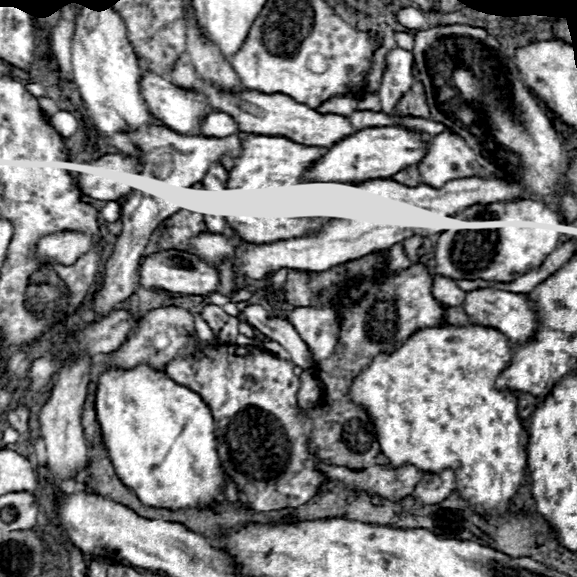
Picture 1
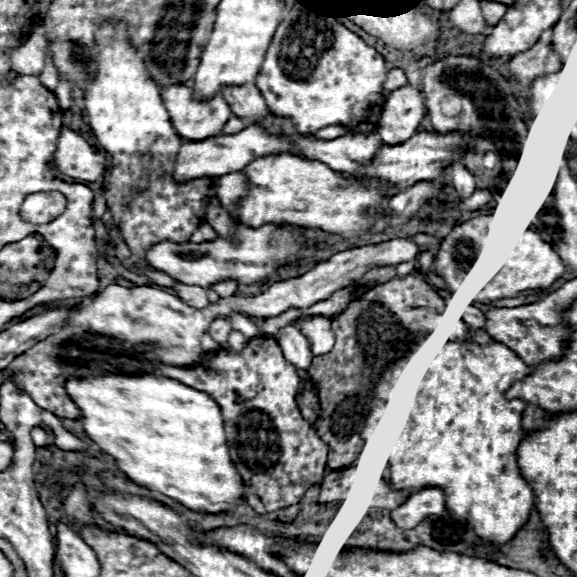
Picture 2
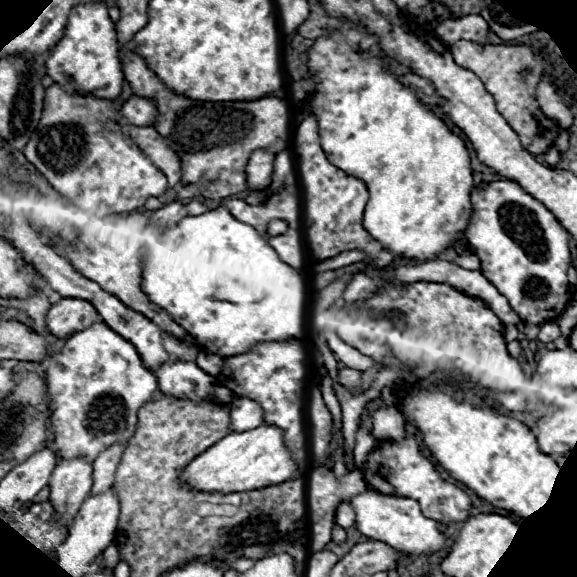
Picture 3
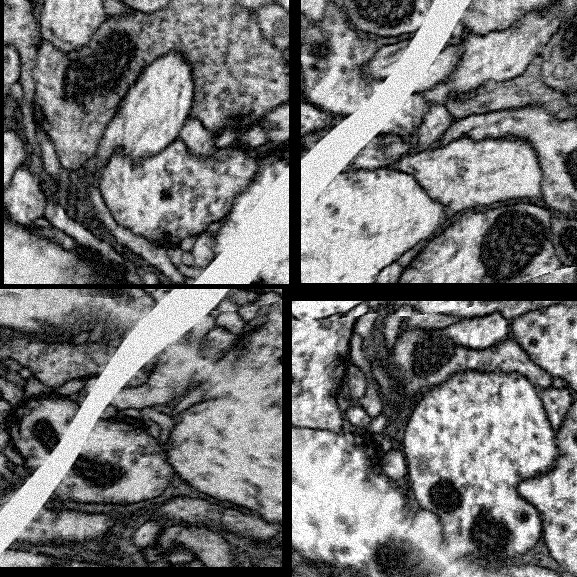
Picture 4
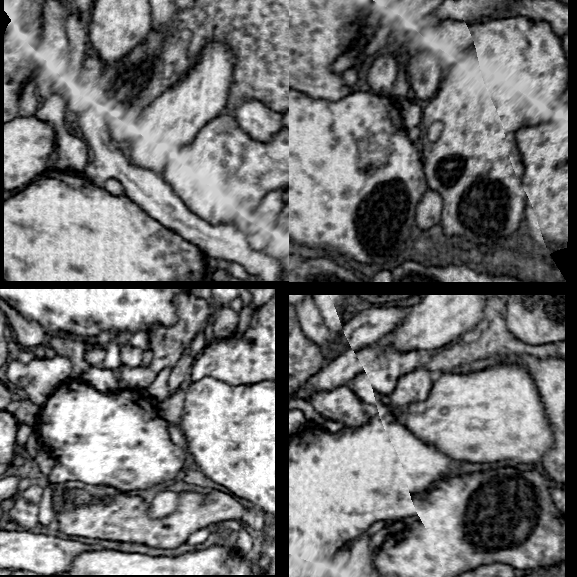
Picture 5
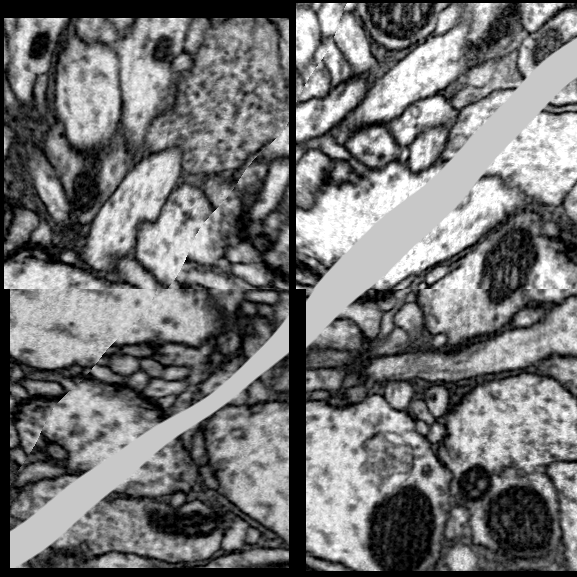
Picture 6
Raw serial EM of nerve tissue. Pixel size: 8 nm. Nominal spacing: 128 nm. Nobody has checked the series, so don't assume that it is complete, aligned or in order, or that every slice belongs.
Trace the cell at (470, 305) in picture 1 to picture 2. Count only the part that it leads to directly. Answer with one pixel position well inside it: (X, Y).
(535, 330)

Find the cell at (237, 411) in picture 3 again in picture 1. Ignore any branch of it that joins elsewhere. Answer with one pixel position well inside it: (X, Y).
(181, 111)

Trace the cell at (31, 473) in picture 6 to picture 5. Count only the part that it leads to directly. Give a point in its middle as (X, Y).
(5, 488)

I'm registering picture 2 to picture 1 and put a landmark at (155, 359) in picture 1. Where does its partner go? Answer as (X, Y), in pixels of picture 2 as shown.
(130, 341)

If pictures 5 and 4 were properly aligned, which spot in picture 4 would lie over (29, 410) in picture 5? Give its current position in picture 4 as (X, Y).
(7, 417)

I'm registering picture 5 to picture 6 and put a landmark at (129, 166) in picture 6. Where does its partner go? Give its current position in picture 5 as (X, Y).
(160, 103)

